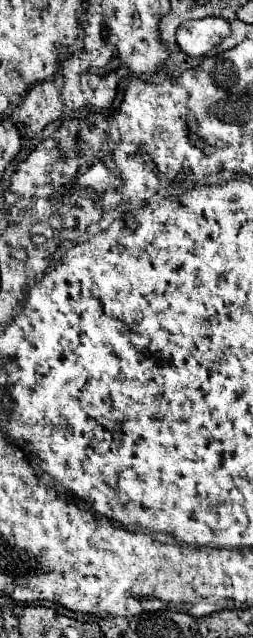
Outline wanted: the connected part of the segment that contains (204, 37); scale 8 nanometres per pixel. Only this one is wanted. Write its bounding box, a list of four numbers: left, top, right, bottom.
[177,17,229,57]

